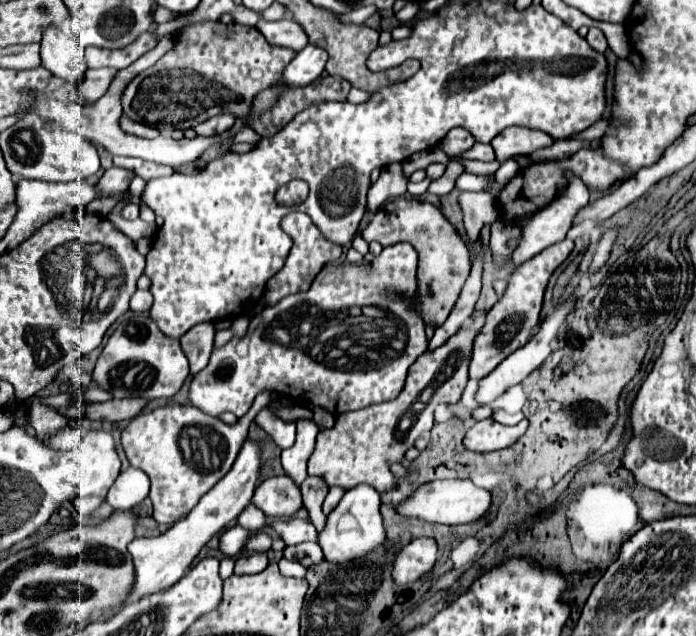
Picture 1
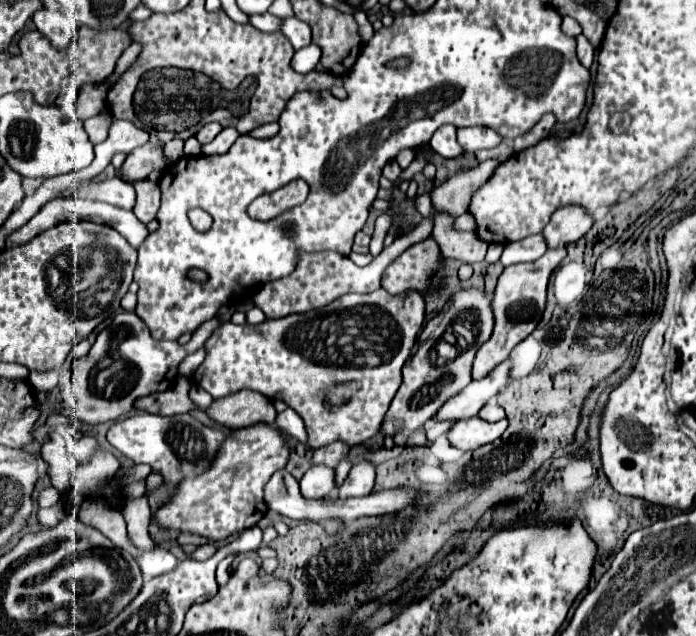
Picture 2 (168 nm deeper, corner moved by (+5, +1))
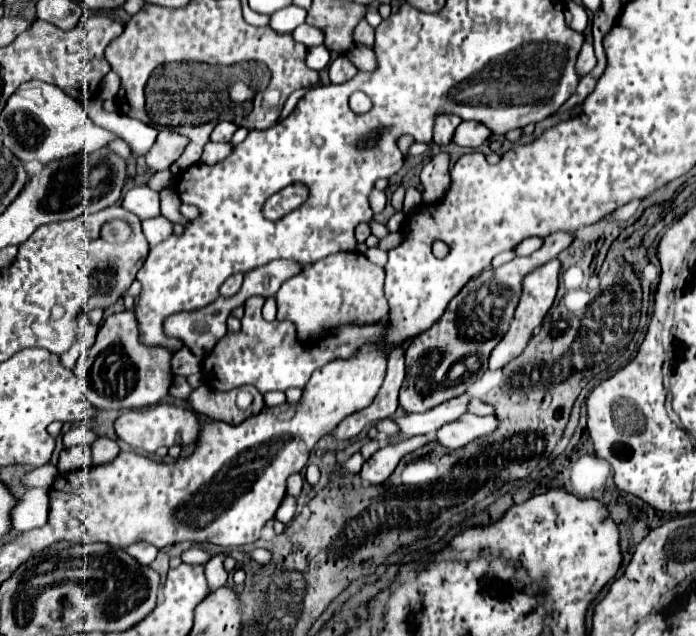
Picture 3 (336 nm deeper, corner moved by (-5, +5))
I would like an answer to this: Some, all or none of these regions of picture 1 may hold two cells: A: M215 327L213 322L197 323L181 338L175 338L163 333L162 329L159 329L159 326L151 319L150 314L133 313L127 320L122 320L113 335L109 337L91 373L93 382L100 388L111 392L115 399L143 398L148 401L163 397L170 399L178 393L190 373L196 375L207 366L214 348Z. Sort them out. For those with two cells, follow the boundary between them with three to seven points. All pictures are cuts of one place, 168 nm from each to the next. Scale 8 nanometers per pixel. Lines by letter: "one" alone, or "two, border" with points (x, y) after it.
A: two, border (180, 338), (180, 347), (187, 358), (190, 372)

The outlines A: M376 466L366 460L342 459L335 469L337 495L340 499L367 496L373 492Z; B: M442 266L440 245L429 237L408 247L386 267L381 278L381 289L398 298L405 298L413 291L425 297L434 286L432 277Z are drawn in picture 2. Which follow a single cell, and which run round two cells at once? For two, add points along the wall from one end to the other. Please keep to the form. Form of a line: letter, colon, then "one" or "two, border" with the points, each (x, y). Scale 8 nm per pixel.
A: two, border (354, 462), (347, 475), (338, 488)
B: one

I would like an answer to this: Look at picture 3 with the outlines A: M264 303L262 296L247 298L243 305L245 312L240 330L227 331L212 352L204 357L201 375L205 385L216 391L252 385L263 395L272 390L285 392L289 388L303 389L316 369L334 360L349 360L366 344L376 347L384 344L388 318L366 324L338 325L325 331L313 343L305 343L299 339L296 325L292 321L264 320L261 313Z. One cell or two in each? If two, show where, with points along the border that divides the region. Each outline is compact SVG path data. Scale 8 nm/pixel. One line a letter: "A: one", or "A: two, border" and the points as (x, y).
A: one

